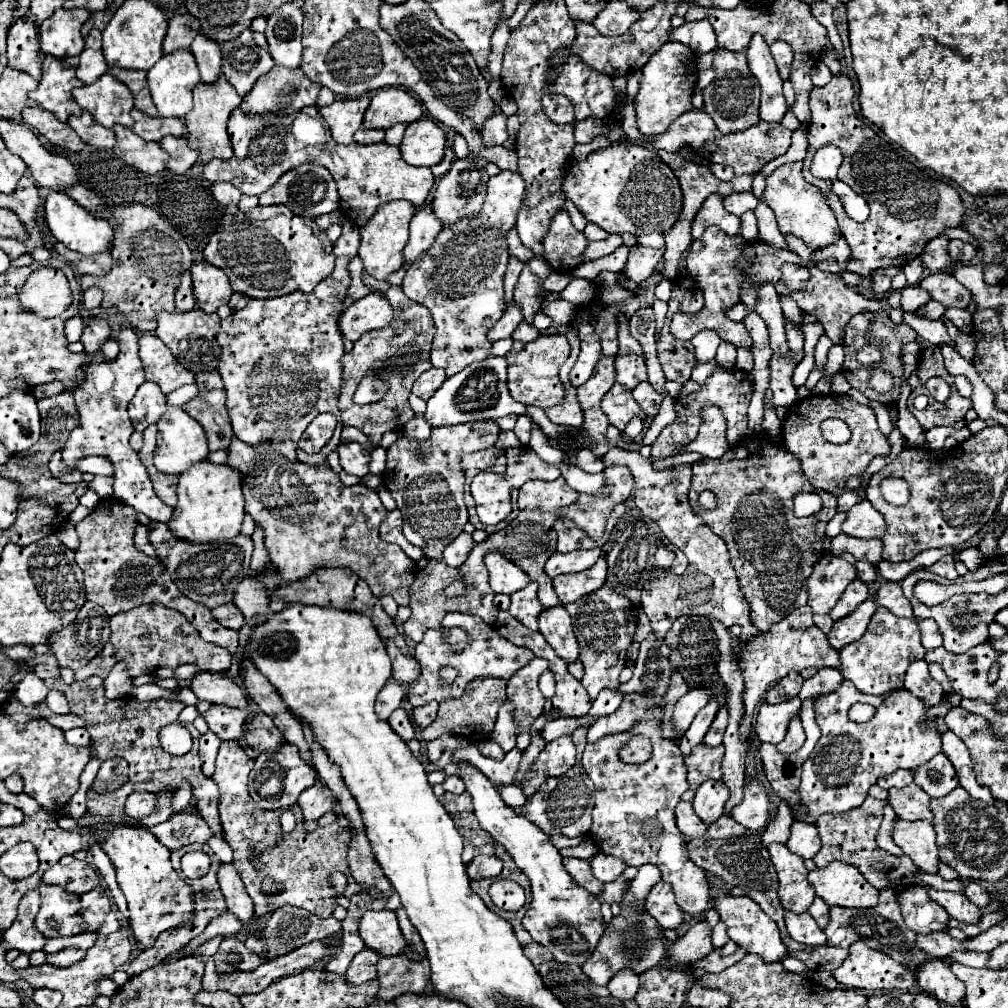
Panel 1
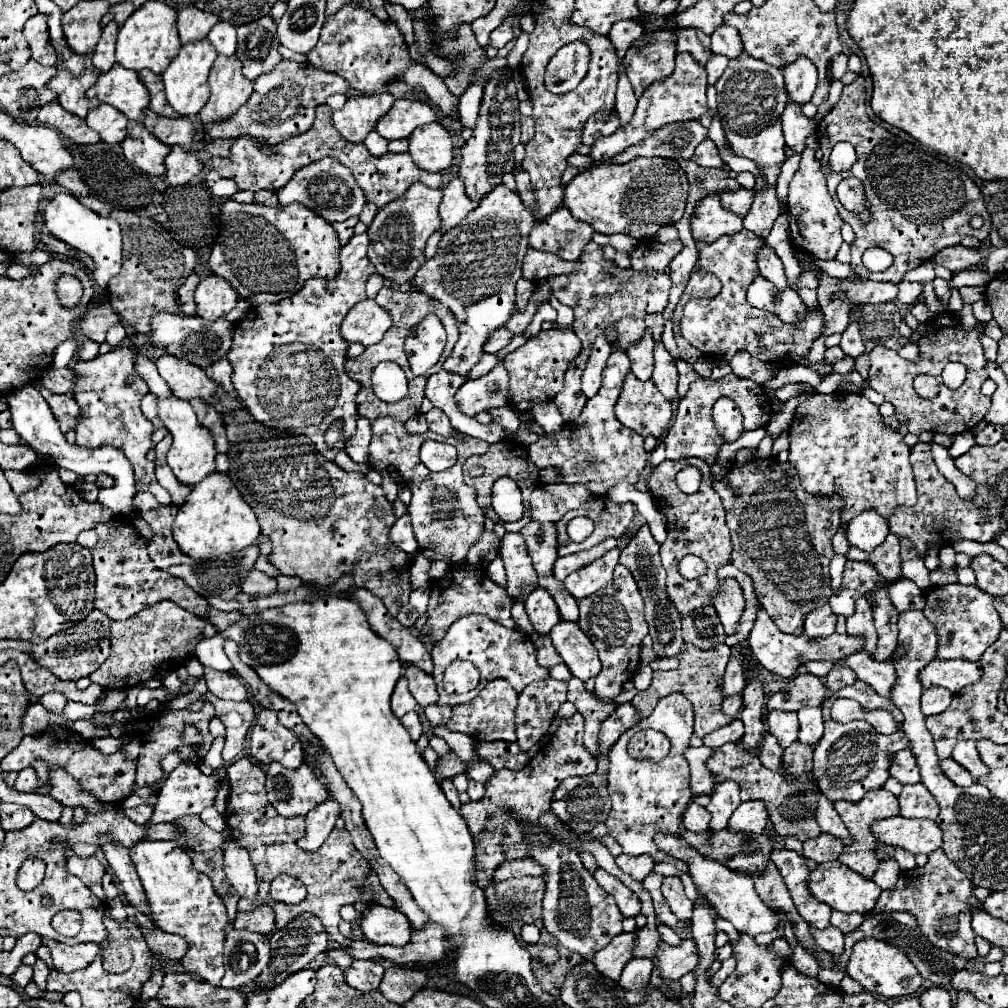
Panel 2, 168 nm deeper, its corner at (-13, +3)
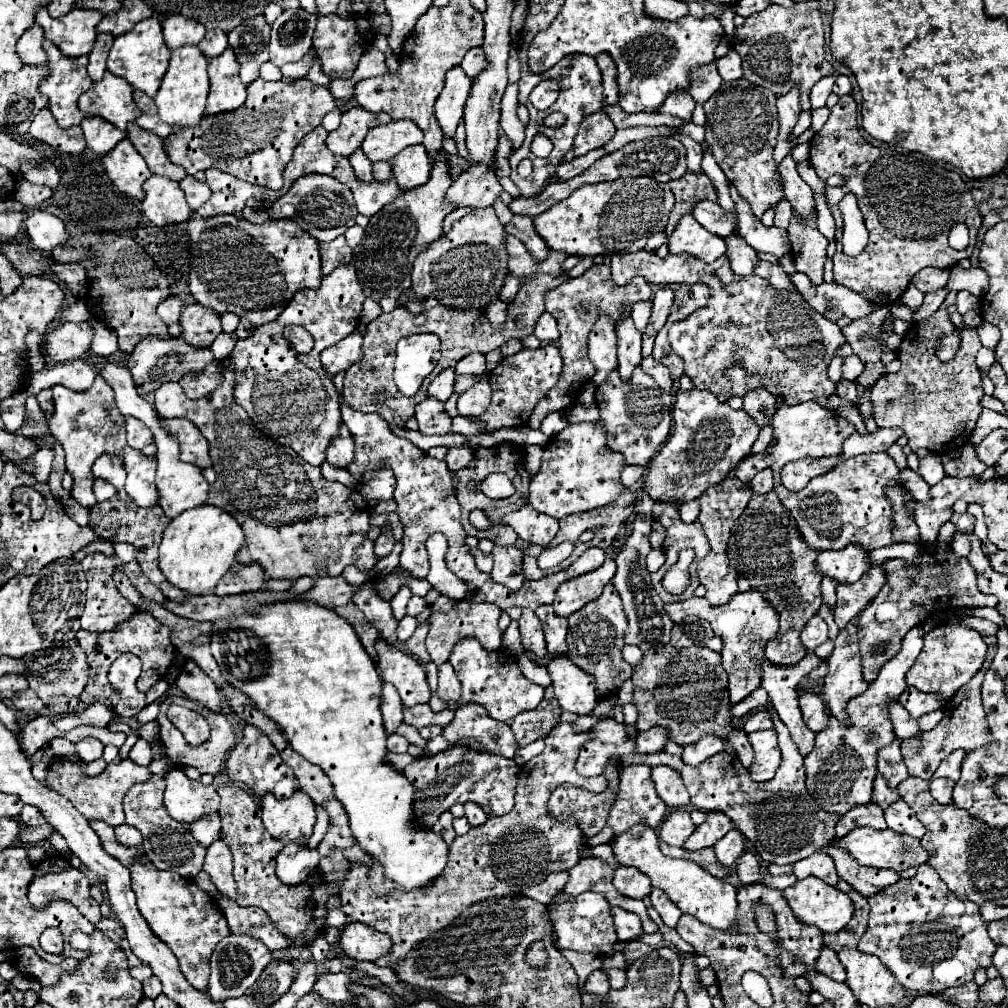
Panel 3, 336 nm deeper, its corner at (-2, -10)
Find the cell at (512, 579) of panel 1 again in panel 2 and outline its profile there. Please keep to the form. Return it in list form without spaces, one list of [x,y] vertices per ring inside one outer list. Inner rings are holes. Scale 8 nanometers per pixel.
[[[507,532],[501,540],[499,554],[503,558],[505,572],[507,572],[507,584],[509,584],[507,592],[511,598],[519,598],[523,588],[537,582],[537,574],[533,570],[523,536]]]

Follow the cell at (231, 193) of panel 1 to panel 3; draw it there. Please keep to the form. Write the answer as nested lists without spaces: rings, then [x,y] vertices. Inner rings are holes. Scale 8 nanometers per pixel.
[[[186,175],[186,177],[180,181],[180,187],[182,187],[182,191],[186,193],[186,201],[188,201],[188,205],[190,205],[192,211],[196,211],[198,207],[202,207],[202,205],[210,199],[210,195],[212,195],[210,187],[208,187],[206,183],[198,181],[198,179],[192,177],[192,175]]]

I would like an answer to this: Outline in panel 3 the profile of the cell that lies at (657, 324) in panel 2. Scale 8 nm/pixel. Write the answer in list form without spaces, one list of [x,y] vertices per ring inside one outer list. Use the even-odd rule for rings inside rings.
[[[634,303],[632,307],[632,319],[634,319],[634,325],[640,333],[644,333],[646,325],[648,325],[648,317],[650,317],[650,309],[652,309],[652,303]]]

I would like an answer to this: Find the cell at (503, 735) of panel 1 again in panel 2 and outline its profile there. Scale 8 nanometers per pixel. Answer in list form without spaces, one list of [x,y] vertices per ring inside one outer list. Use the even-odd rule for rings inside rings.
[[[545,678],[531,682],[519,694],[517,706],[517,744],[521,750],[535,746],[551,726],[551,720],[559,706],[565,702],[567,682]]]

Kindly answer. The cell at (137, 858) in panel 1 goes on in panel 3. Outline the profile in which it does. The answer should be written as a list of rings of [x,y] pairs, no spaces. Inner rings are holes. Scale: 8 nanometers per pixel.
[[[136,861],[130,865],[132,891],[138,899],[138,909],[156,937],[160,937],[180,961],[180,971],[186,981],[198,989],[206,991],[210,977],[210,955],[214,947],[230,933],[224,913],[216,903],[196,887],[190,879],[182,879],[172,871],[160,871],[150,861]]]

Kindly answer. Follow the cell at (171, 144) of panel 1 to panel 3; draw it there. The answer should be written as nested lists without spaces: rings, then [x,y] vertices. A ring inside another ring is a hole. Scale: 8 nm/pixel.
[[[152,175],[144,183],[144,191],[146,197],[142,201],[142,211],[154,225],[162,227],[186,221],[190,217],[190,207],[178,181],[166,179],[162,175]]]

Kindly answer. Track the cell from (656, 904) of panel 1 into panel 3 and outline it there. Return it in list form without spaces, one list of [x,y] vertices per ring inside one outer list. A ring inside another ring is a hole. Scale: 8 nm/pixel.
[[[652,889],[650,893],[650,899],[652,899],[652,905],[654,909],[660,913],[662,921],[668,925],[668,927],[676,927],[678,925],[678,919],[682,917],[682,911],[668,899],[668,895],[662,891],[662,889]]]

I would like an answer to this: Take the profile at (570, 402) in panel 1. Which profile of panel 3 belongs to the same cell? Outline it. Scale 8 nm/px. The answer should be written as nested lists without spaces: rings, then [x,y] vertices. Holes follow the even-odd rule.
[[[592,265],[590,269],[586,269],[580,277],[570,277],[566,279],[562,285],[548,289],[544,293],[544,303],[546,303],[546,311],[558,321],[558,331],[560,331],[560,355],[564,359],[564,369],[562,369],[562,377],[558,381],[558,385],[554,389],[550,389],[546,393],[546,397],[538,403],[538,407],[534,407],[532,417],[528,421],[528,427],[538,429],[542,419],[548,413],[554,411],[566,411],[572,409],[578,397],[580,387],[592,379],[594,375],[594,365],[590,363],[588,355],[586,355],[586,347],[588,347],[588,333],[592,331],[592,325],[606,315],[610,321],[618,321],[622,317],[620,309],[628,309],[638,301],[652,301],[652,287],[646,279],[642,277],[634,277],[628,285],[618,287],[612,277],[610,277],[610,267],[608,265]]]

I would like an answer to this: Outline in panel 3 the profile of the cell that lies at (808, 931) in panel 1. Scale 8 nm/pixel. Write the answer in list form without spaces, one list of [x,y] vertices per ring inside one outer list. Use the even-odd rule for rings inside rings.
[[[824,947],[818,961],[816,961],[816,969],[826,973],[830,979],[834,981],[844,981],[846,979],[846,971],[838,959],[838,955],[830,949],[830,947]]]

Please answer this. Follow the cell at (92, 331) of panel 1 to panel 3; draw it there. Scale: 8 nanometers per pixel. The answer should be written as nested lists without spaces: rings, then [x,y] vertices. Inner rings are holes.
[[[62,323],[58,329],[46,335],[46,353],[50,359],[64,363],[72,359],[80,359],[90,351],[90,343],[94,337],[94,327],[84,323]]]

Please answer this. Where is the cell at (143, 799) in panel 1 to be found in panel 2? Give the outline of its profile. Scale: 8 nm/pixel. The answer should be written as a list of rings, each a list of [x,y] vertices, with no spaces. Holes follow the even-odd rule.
[[[137,806],[137,808],[131,808],[131,810],[123,810],[125,812],[125,816],[131,820],[131,822],[137,822],[139,826],[141,824],[145,824],[145,822],[149,822],[149,818],[151,818],[151,814],[153,814],[153,808],[151,806]]]

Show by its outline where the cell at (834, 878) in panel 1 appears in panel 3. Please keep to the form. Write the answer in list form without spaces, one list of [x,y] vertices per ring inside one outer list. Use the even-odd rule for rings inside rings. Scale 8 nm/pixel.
[[[806,877],[802,881],[796,881],[792,887],[786,887],[782,893],[784,893],[788,905],[792,907],[794,915],[800,921],[804,921],[808,925],[814,925],[814,927],[818,927],[824,933],[836,933],[836,931],[840,931],[842,927],[846,927],[846,923],[854,915],[854,903],[852,903],[852,899],[846,893],[838,891],[836,887],[824,883],[818,877]]]

